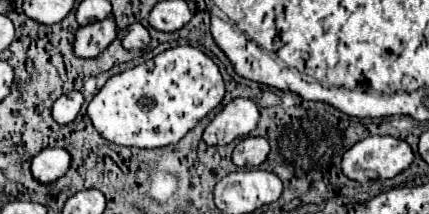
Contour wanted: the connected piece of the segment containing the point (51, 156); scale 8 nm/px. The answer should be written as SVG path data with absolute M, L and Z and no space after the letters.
M42 149L34 155L30 171L38 183L54 183L58 181L70 167L70 155L64 149Z

